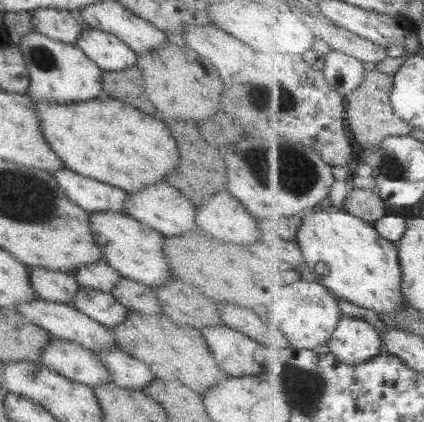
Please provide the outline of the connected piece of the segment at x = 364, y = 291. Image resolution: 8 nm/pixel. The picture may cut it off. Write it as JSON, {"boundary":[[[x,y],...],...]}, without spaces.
{"boundary":[[[331,205],[326,208],[315,206],[305,213],[302,219],[302,226],[299,226],[294,240],[298,242],[305,256],[309,276],[324,284],[333,294],[357,306],[377,313],[401,312],[401,303],[407,301],[404,299],[403,271],[397,243],[385,239],[373,223],[351,215],[344,208],[339,209]]]}

